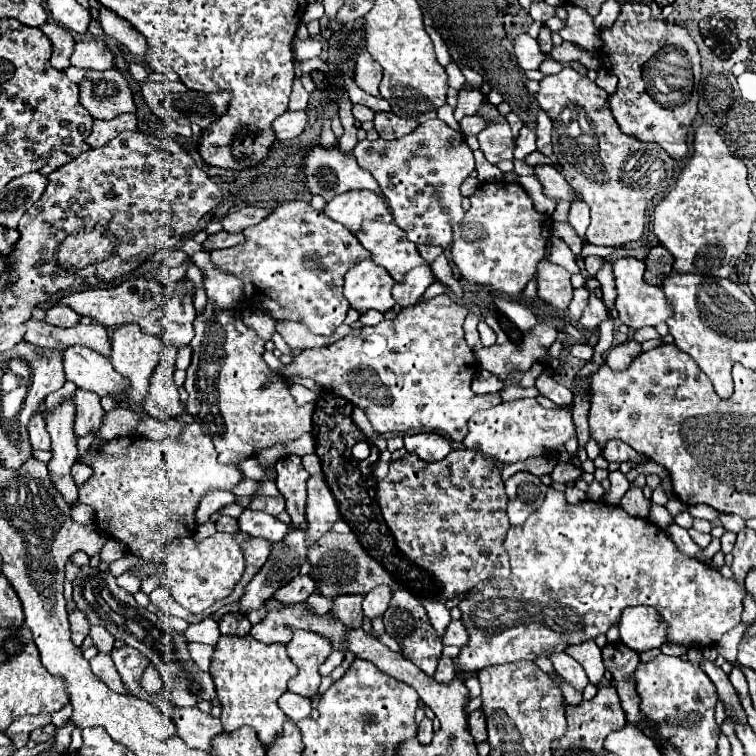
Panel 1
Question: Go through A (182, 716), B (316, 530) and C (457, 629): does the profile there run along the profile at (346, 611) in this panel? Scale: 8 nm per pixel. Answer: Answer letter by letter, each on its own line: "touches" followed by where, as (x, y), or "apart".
A: apart
B: apart
C: apart

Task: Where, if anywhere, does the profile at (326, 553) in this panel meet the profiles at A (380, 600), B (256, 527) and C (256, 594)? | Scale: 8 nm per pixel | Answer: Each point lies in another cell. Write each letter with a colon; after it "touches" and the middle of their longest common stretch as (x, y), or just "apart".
A: touches (376, 586)
B: apart
C: touches (307, 551)

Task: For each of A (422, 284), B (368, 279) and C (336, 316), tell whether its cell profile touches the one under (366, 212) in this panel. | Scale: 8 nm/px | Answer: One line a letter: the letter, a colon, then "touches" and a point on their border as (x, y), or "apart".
A: apart
B: apart
C: touches (338, 222)

